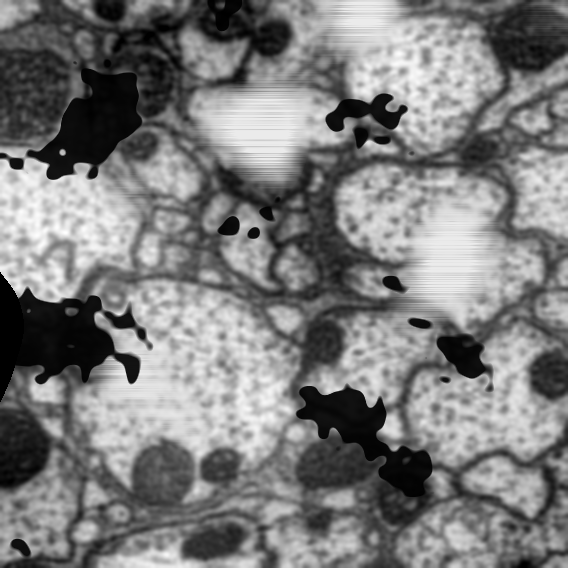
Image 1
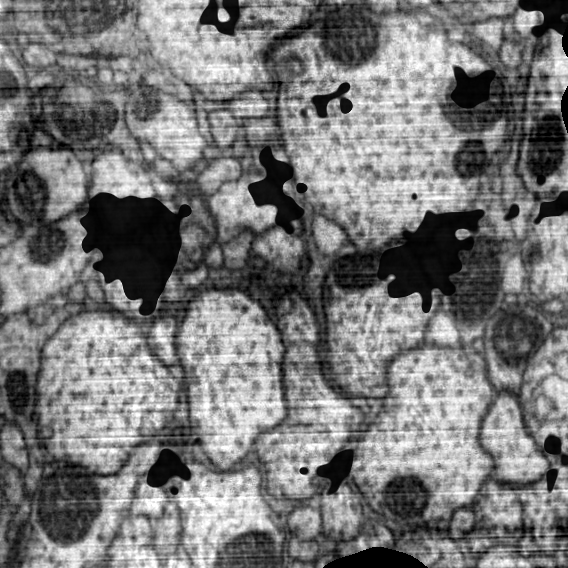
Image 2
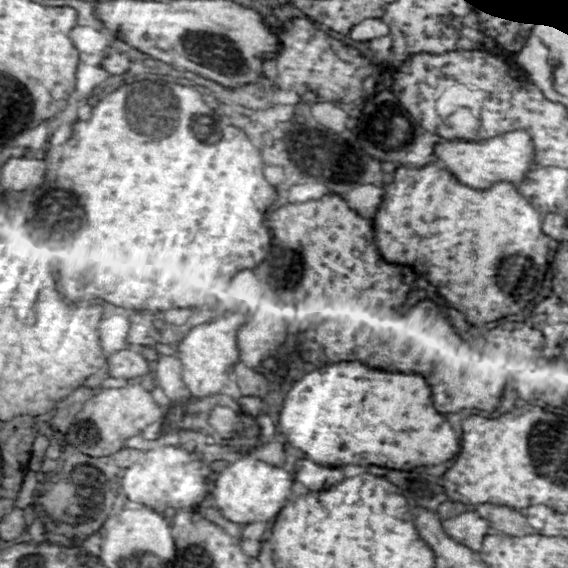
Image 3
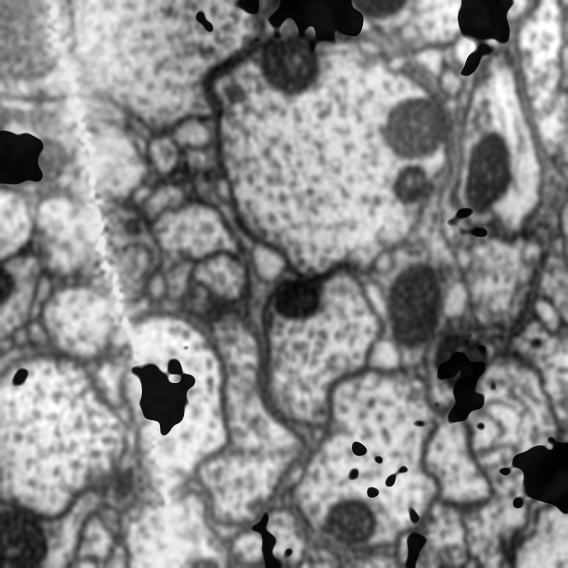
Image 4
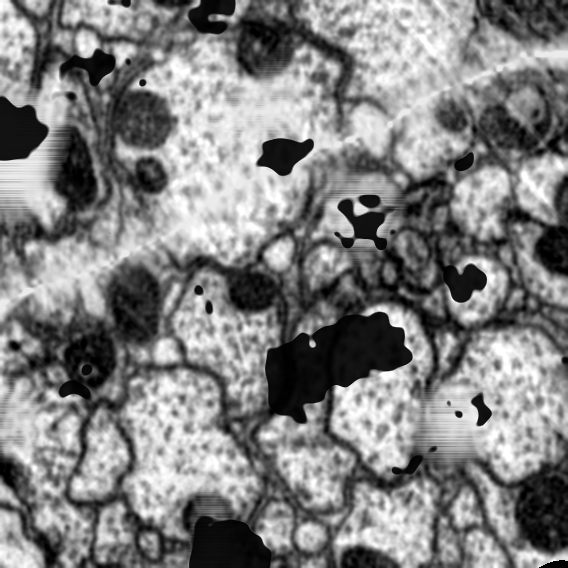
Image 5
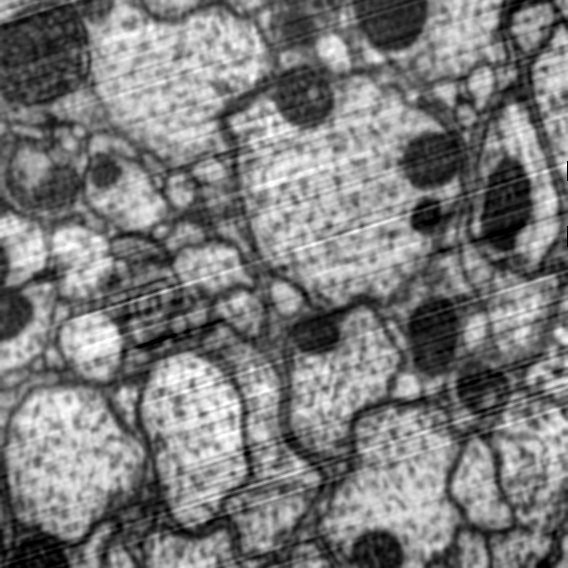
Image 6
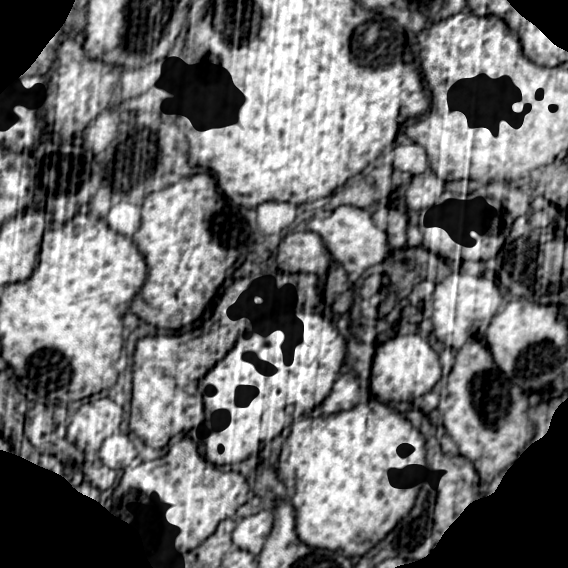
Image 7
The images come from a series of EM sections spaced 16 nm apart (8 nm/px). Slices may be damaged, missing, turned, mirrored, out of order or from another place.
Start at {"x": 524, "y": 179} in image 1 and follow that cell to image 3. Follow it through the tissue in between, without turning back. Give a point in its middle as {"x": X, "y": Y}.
{"x": 528, "y": 455}

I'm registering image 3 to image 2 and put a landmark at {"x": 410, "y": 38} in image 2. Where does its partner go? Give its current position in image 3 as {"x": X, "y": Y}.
{"x": 74, "y": 156}

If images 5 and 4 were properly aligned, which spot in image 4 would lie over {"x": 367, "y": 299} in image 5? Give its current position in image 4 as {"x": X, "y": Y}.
{"x": 180, "y": 312}

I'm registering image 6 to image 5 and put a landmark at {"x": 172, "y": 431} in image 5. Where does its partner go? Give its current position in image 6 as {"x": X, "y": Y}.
{"x": 406, "y": 467}

